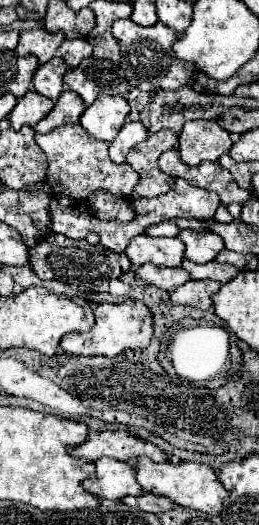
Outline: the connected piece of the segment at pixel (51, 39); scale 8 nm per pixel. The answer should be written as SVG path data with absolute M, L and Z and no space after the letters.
M31 29L23 31L19 37L17 53L19 55L35 55L39 63L47 63L51 57L55 57L55 51L63 43L63 33L49 33L45 29Z

